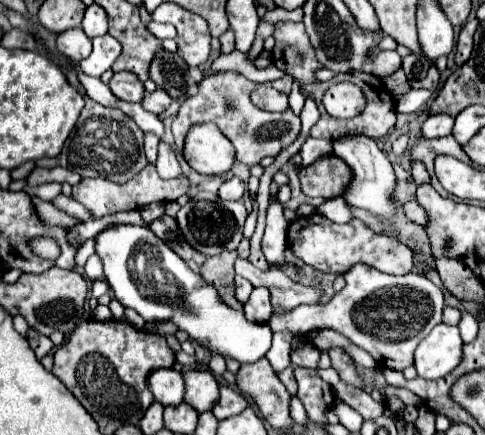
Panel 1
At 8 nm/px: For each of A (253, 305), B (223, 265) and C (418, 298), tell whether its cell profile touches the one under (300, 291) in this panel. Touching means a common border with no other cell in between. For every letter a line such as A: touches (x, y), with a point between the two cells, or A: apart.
A: touches (268, 294)
B: touches (234, 265)
C: touches (297, 306)

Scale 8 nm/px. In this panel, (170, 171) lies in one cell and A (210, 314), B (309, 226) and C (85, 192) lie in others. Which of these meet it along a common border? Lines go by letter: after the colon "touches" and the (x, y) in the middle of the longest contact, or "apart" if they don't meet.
A: apart
B: apart
C: touches (161, 176)

